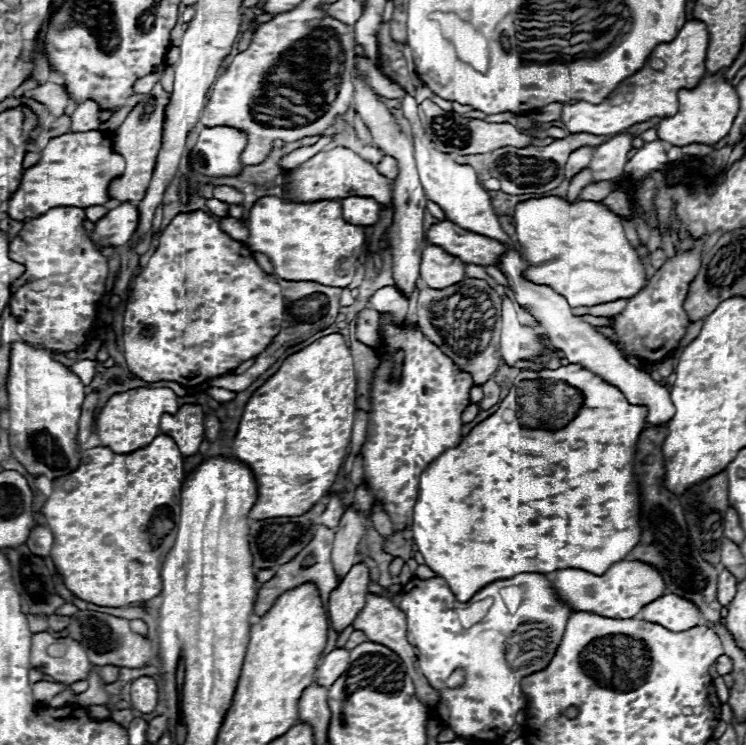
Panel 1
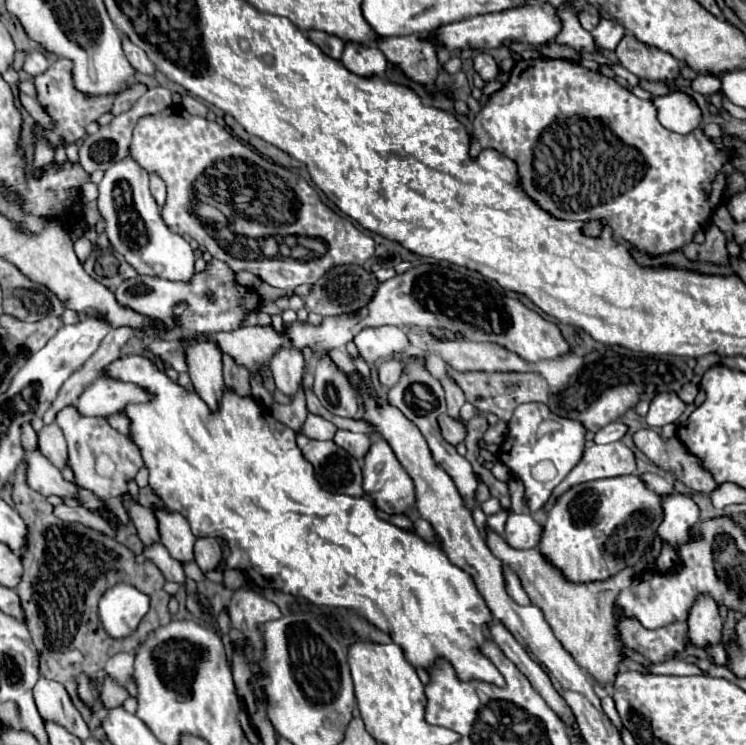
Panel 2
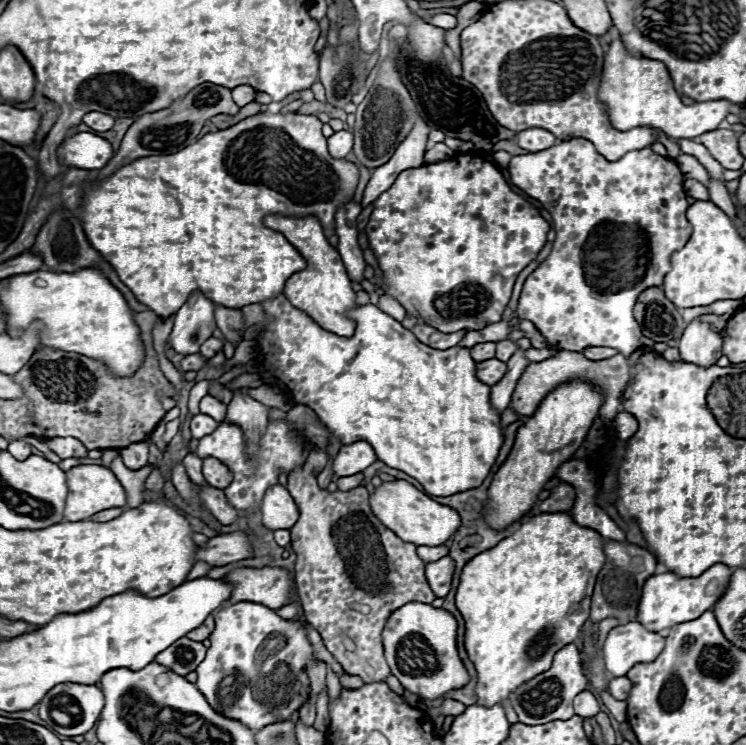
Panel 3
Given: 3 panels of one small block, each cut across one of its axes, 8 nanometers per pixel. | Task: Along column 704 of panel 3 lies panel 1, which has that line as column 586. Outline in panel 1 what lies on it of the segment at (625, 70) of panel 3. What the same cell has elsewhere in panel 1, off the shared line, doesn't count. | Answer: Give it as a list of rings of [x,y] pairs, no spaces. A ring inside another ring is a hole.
[[[688,20],[672,42],[656,46],[656,50],[652,52],[652,58],[660,58],[666,62],[666,68],[662,72],[652,70],[646,64],[634,76],[626,78],[602,104],[590,104],[590,102],[564,104],[560,122],[566,126],[570,134],[586,132],[596,136],[606,136],[606,134],[616,134],[626,128],[632,128],[634,124],[640,124],[640,122],[648,122],[652,118],[674,116],[678,110],[678,90],[682,88],[692,90],[704,78],[706,52],[708,52],[706,24],[702,20]]]

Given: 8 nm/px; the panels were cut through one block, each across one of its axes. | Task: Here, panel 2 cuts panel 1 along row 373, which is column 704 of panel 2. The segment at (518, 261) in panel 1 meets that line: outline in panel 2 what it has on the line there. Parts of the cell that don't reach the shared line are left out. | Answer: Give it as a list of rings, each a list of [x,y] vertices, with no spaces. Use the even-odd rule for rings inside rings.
[[[698,594],[690,614],[688,630],[692,644],[704,648],[706,644],[720,642],[722,638],[722,616],[718,614],[718,604],[710,594]]]

